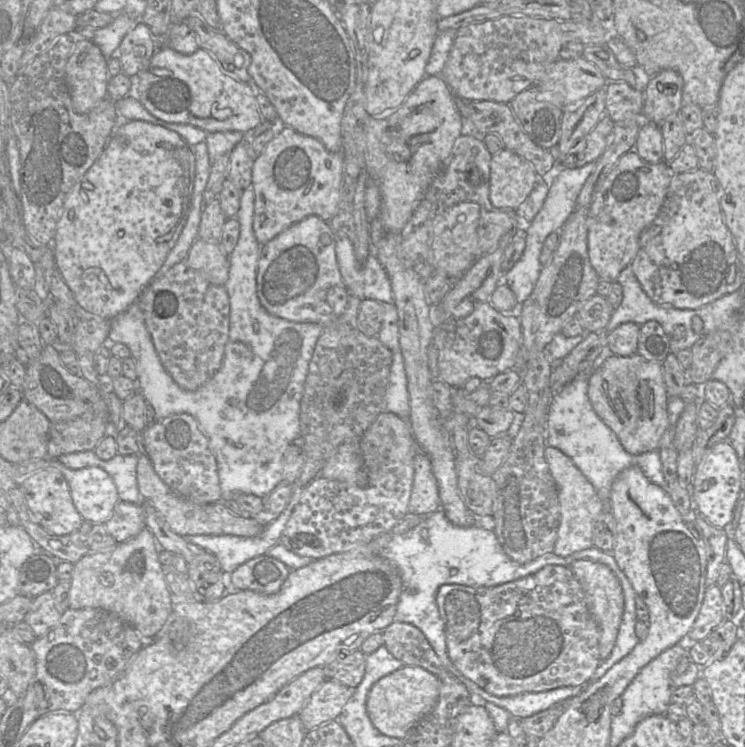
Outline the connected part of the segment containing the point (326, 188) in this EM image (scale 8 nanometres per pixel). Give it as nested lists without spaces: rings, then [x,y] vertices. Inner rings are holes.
[[[281,126],[277,135],[255,158],[252,187],[255,194],[253,230],[260,245],[304,218],[315,215],[329,222],[339,205],[343,155],[327,150],[316,138]]]

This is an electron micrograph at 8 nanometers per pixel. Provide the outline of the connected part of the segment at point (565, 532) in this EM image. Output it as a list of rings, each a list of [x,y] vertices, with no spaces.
[[[546,446],[545,459],[557,485],[560,505],[560,524],[553,552],[561,557],[589,549],[593,546],[593,524],[607,509],[594,486],[588,481],[573,461],[557,448]]]

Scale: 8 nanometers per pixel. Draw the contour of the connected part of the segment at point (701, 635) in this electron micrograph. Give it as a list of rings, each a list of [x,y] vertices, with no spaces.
[[[717,585],[706,588],[706,593],[686,640],[690,643],[705,639],[715,628],[719,627],[724,619],[724,604],[722,589]]]

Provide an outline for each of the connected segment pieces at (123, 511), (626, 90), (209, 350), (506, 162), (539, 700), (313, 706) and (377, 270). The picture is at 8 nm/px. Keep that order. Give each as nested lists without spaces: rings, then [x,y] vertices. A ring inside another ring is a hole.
[[[120,500],[112,516],[105,522],[105,527],[117,543],[135,537],[146,527],[143,502],[135,504]]]
[[[609,81],[606,85],[606,114],[613,122],[641,119],[644,93],[626,82]]]
[[[185,260],[154,280],[137,299],[161,363],[186,391],[196,391],[220,369],[230,327],[225,286],[215,285]]]
[[[504,148],[491,157],[489,200],[496,208],[516,210],[528,198],[538,179],[526,160]]]
[[[463,674],[461,677],[459,677],[458,680],[461,681],[467,687],[467,689],[470,691],[473,697],[479,697],[478,699],[483,699],[484,701],[483,705],[485,705],[486,702],[494,703],[507,710],[512,715],[512,717],[517,717],[517,718],[528,717],[538,712],[544,711],[550,708],[551,706],[553,706],[554,704],[560,703],[561,701],[569,701],[571,697],[577,695],[586,687],[586,685],[575,686],[575,687],[563,686],[563,687],[557,687],[551,690],[545,690],[540,692],[524,692],[511,696],[496,696],[494,694],[485,691],[477,683],[467,678]]]
[[[324,681],[298,713],[305,730],[311,731],[332,720],[337,720],[353,692],[353,688],[337,681]]]
[[[336,234],[335,253],[349,295],[360,300],[393,303],[388,275],[374,253],[371,252],[364,262],[358,261],[353,245],[345,234]]]

